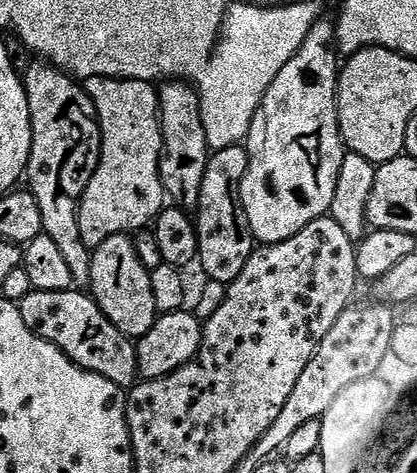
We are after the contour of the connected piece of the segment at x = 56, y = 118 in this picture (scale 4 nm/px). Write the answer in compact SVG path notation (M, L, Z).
M41 59L31 60L28 71L24 74L24 84L32 119L32 151L24 174L25 180L30 180L28 192L34 196L36 203L40 203L42 232L48 239L52 239L52 243L56 243L56 247L64 255L68 267L72 270L74 285L86 287L89 286L92 275L92 250L80 236L78 204L82 202L84 191L92 175L98 170L102 158L102 129L98 125L98 115L94 112L94 101L69 73Z

